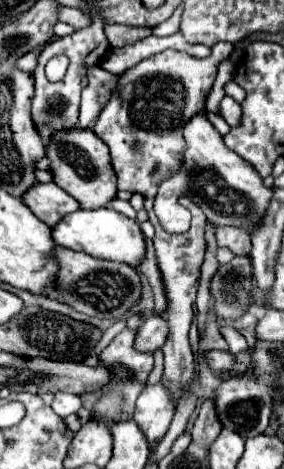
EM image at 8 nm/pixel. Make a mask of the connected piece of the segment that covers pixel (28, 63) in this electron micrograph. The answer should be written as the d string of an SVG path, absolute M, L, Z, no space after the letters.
M35 48L33 52L29 52L29 54L25 54L21 60L17 60L17 68L19 70L25 70L25 72L33 72L33 68L35 68L35 60L37 60L37 50L41 50L41 48Z

